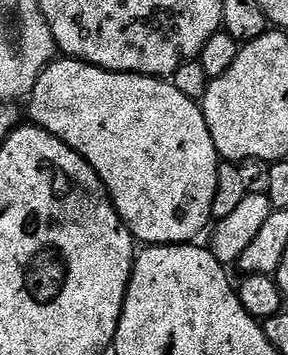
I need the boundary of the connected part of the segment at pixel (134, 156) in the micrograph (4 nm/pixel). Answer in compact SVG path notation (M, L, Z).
M61 56L42 71L38 83L32 89L30 96L27 98L28 117L31 124L37 125L40 129L45 129L50 135L62 139L102 179L102 183L108 189L108 195L116 205L118 215L124 220L126 226L132 233L137 242L145 246L150 245L187 245L195 242L196 237L204 228L209 228L213 220L212 208L214 207L214 191L218 191L218 167L222 164L222 158L216 152L214 139L210 139L210 127L204 118L203 108L195 100L187 98L178 91L177 87L171 80L162 77L143 77L137 73L111 73L102 67L94 67L85 61L75 61L73 57Z

